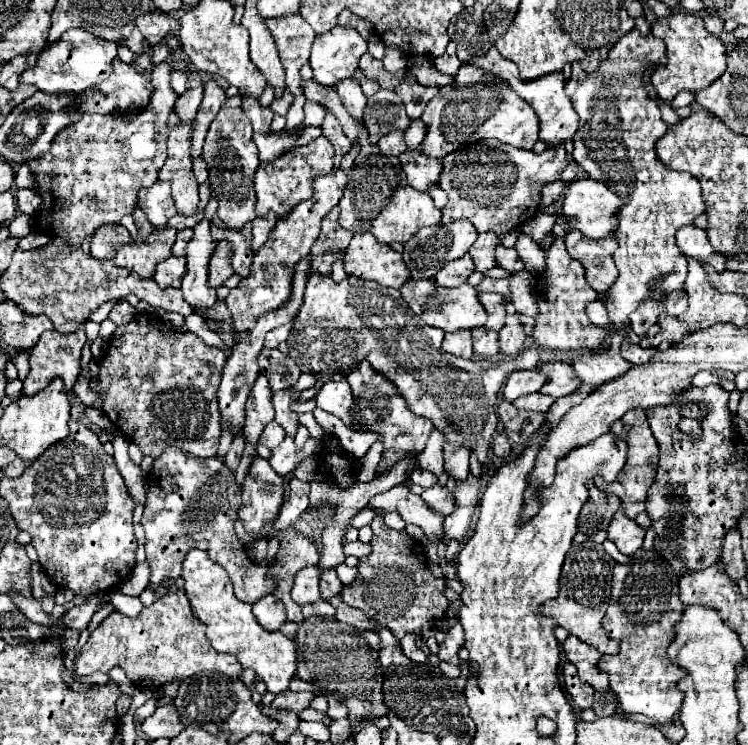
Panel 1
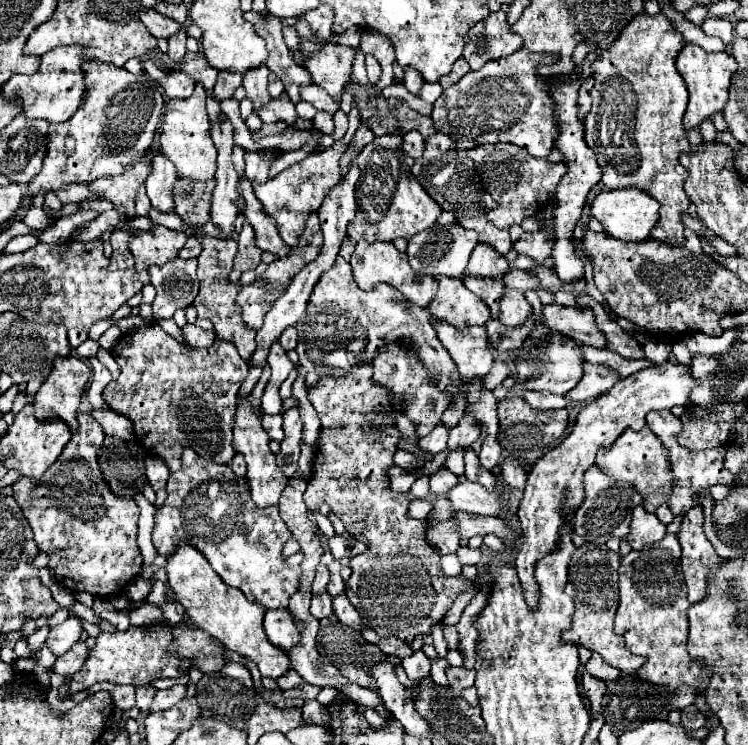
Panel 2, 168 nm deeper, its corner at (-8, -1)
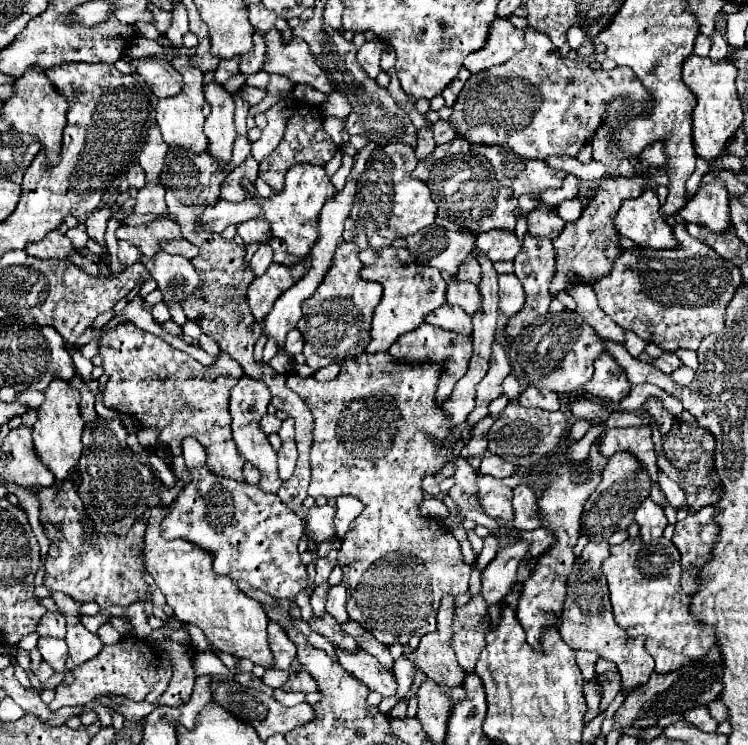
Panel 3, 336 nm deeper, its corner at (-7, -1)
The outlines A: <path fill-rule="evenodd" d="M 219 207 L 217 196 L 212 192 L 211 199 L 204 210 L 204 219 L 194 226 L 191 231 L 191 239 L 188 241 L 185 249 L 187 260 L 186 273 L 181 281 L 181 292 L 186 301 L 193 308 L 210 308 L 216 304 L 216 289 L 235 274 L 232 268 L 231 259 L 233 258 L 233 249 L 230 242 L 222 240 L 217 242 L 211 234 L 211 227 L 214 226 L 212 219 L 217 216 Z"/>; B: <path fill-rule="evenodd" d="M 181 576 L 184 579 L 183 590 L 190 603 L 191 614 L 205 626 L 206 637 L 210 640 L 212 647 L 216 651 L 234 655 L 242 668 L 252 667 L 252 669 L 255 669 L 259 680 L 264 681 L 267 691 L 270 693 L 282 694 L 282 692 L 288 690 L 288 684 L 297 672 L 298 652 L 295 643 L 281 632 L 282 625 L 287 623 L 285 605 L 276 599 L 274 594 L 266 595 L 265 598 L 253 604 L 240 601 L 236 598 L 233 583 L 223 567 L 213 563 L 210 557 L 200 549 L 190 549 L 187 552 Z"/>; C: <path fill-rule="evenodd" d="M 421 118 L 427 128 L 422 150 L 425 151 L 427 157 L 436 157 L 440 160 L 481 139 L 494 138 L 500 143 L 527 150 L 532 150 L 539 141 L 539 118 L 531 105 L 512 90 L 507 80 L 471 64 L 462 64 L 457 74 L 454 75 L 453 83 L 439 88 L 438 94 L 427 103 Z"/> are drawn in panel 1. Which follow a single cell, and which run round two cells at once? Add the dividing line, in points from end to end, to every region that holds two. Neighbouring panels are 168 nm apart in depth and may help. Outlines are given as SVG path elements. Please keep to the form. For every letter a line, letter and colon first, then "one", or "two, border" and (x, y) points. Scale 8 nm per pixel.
A: two, border (217, 242), (216, 249), (209, 258), (207, 279), (216, 288)
B: two, border (253, 604), (252, 613), (257, 622), (267, 631), (280, 631)
C: one

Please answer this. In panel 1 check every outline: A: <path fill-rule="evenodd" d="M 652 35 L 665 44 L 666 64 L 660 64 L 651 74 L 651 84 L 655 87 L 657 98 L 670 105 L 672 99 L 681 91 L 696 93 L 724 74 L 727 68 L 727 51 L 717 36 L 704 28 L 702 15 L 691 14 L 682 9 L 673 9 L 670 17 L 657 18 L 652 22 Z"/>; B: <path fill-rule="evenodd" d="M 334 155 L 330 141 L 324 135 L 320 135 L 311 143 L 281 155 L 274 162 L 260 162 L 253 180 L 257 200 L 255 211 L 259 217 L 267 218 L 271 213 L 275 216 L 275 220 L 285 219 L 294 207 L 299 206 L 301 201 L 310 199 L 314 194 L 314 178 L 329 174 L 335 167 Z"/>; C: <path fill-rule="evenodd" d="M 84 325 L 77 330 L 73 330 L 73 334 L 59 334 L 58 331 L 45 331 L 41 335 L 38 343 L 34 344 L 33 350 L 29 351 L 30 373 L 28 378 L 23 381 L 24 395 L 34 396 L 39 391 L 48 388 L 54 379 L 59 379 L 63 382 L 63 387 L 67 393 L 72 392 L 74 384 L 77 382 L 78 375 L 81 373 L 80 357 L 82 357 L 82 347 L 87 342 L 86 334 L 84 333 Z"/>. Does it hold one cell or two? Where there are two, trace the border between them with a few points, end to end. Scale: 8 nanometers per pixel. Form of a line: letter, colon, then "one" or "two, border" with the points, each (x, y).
A: one
B: one
C: one

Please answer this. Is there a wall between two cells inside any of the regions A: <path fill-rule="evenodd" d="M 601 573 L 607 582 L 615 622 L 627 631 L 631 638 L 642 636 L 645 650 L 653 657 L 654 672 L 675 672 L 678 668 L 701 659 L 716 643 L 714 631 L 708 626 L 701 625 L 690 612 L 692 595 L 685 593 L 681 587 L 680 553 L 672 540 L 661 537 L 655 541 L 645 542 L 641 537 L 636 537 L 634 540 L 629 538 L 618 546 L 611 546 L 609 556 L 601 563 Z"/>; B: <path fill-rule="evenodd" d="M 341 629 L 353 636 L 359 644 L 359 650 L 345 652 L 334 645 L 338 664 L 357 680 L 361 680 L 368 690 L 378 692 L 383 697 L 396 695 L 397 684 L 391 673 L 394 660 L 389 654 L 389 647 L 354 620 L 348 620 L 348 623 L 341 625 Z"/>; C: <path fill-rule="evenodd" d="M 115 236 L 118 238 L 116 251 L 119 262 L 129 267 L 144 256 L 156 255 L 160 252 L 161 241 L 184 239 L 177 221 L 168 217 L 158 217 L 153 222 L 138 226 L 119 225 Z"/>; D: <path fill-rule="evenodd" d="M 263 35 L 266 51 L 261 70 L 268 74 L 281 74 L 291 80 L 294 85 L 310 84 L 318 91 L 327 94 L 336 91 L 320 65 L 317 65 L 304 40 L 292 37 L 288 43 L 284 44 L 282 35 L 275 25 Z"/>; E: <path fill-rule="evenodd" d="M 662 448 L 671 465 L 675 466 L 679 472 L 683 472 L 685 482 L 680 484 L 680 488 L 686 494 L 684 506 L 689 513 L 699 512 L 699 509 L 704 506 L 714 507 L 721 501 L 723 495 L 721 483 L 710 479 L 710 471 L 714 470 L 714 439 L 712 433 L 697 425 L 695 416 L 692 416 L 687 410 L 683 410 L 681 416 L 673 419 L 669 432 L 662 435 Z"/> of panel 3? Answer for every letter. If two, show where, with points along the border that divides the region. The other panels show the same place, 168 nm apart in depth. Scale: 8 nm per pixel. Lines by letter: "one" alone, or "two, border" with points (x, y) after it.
A: one
B: two, border (359, 647), (370, 653), (390, 672)
C: two, border (119, 241), (127, 240), (142, 254)
D: one
E: one

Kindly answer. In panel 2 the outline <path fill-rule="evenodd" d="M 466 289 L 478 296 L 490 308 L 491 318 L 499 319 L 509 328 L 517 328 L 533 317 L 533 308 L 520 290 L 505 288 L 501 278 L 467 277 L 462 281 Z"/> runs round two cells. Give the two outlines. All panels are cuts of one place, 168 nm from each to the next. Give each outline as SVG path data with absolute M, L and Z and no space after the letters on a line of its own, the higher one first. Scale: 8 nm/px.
M467 277L462 283L466 289L470 289L470 292L488 305L491 318L499 319L500 302L505 291L505 284L502 284L501 278L480 279Z
M505 288L500 302L499 320L509 328L517 328L533 317L533 308L520 290Z

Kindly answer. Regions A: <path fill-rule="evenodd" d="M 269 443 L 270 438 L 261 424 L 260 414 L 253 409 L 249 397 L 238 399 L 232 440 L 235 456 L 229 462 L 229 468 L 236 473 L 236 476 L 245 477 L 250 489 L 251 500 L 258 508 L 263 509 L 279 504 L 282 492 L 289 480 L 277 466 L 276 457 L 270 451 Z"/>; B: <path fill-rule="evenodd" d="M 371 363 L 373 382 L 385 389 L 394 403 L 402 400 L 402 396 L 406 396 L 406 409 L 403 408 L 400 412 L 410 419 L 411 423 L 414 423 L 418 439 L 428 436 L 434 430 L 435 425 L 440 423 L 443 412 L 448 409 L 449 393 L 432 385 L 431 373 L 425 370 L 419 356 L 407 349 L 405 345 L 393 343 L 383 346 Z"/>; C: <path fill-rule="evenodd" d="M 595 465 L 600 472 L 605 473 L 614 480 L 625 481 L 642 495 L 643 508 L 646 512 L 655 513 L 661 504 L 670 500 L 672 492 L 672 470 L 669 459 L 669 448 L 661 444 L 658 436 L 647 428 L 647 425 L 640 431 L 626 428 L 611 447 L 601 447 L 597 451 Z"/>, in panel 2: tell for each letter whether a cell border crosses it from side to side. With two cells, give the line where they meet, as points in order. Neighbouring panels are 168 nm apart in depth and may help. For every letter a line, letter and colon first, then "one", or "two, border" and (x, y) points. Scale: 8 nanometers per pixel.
A: two, border (235, 453), (239, 452), (244, 459), (246, 464), (245, 477)
B: one
C: one

